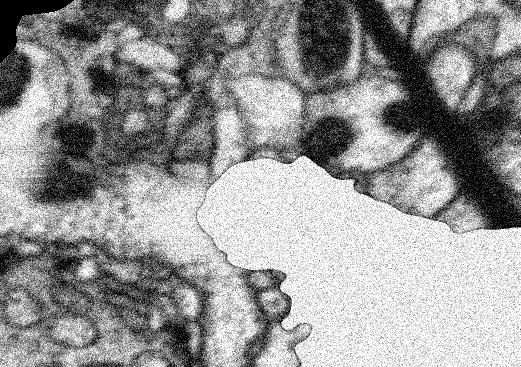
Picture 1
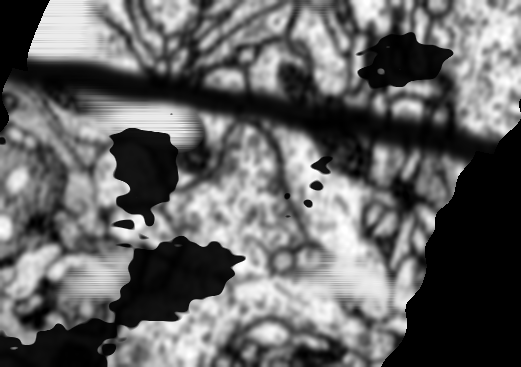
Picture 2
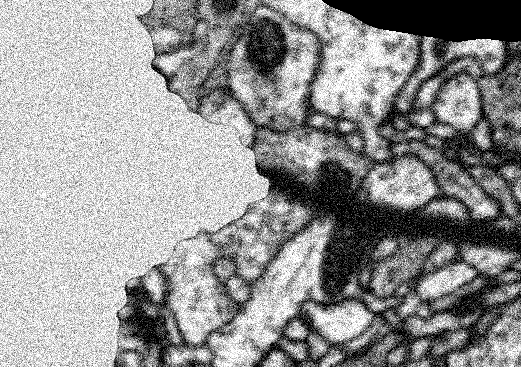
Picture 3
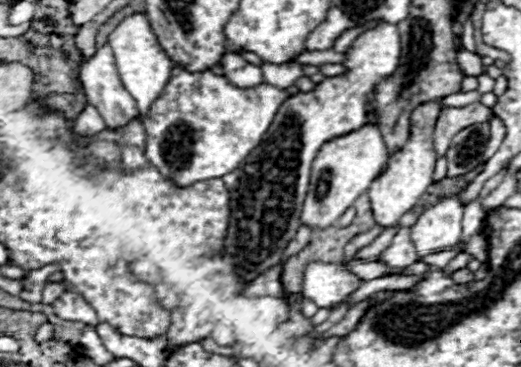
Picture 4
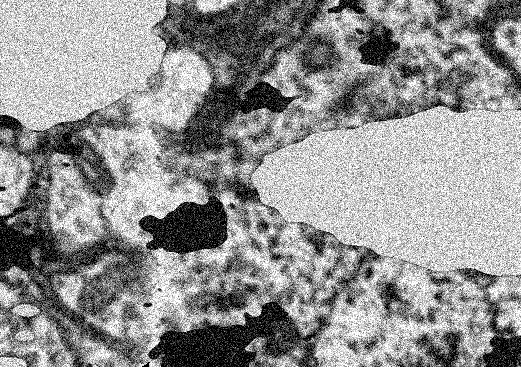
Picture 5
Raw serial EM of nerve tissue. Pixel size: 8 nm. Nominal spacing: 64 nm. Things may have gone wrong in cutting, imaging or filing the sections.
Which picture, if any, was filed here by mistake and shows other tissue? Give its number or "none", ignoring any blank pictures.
5

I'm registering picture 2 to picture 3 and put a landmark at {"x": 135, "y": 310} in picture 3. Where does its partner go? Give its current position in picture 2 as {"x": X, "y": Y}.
{"x": 284, "y": 366}

